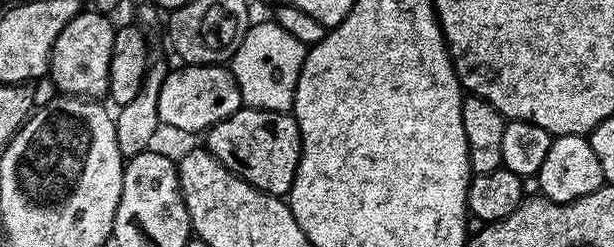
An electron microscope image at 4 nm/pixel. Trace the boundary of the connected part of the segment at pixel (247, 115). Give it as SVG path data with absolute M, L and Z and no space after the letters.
M241 108L225 120L206 131L205 148L229 172L251 186L264 190L266 194L276 196L290 195L291 185L299 167L299 153L303 141L299 135L299 126L290 113L278 110L253 110Z

